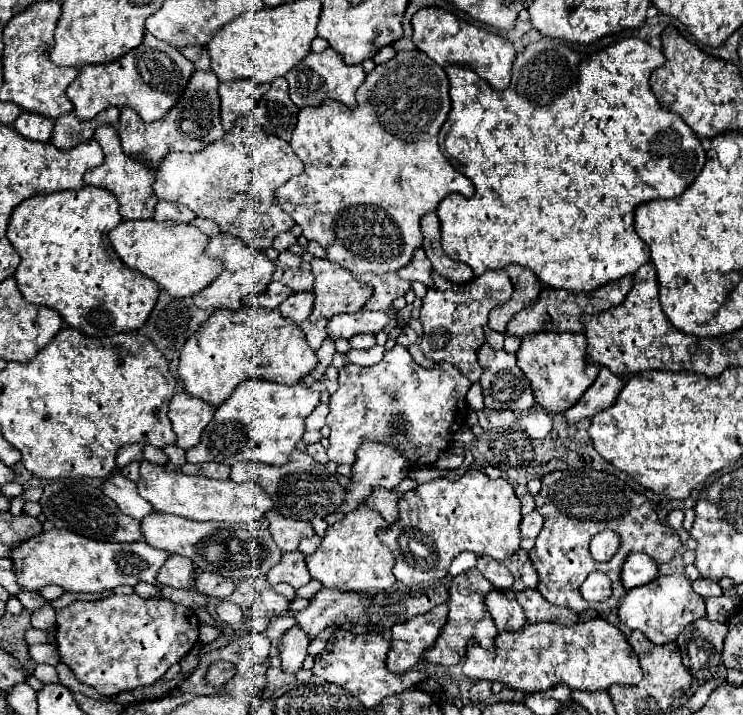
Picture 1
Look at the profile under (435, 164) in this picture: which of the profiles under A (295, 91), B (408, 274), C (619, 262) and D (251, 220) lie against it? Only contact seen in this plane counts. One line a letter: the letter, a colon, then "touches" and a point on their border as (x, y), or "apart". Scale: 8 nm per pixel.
A: touches (340, 101)
B: touches (410, 259)
C: touches (457, 193)
D: touches (288, 180)

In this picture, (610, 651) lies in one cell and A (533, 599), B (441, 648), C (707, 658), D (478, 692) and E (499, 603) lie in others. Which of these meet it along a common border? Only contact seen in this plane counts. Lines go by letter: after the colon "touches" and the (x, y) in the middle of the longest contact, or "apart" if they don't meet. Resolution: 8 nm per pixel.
A: touches (552, 622)
B: touches (481, 646)
C: apart
D: touches (483, 680)
E: touches (513, 630)

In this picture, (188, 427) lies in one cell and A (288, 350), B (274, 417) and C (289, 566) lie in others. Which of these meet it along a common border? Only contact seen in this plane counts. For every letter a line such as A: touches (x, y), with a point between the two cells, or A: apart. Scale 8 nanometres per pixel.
A: touches (197, 396)
B: touches (202, 431)
C: apart

